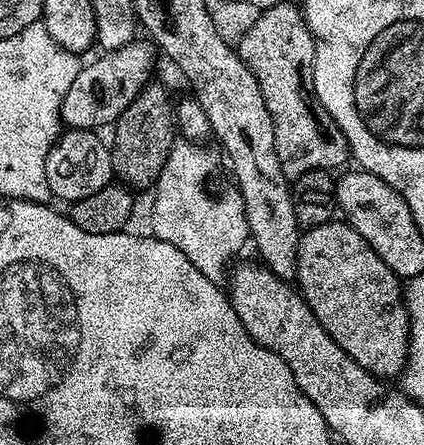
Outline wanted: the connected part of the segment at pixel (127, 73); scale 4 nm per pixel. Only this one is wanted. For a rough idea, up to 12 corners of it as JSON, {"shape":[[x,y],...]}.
{"shape":[[156,50],[99,53],[64,93],[61,125],[97,131],[151,81]]}

